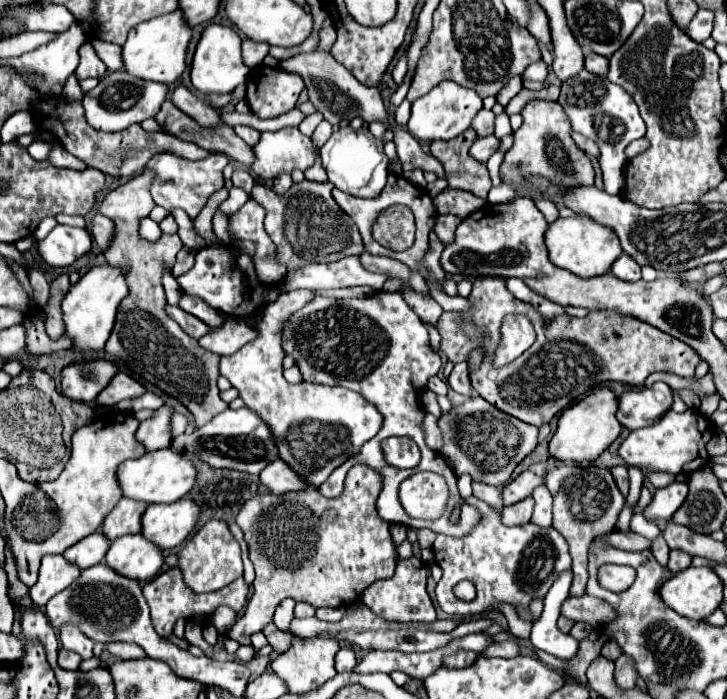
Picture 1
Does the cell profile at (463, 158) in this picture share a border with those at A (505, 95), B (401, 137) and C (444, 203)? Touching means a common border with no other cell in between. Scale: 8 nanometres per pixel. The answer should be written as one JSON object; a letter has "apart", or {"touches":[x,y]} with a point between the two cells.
{"A":"apart","B":{"touches":[441,164]},"C":{"touches":[468,191]}}

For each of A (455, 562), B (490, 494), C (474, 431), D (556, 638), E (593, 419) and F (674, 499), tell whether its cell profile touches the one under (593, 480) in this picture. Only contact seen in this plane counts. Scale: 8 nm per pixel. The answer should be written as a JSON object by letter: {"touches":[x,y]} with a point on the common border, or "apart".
{"A":{"touches":[566,543]},"B":"apart","C":"apart","D":{"touches":[571,581]},"E":{"touches":[576,463]},"F":"apart"}

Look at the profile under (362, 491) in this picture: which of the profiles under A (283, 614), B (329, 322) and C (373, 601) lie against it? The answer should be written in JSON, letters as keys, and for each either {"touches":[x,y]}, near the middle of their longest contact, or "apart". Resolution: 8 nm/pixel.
{"A":{"touches":[279,604]},"B":{"touches":[344,483]},"C":{"touches":[378,580]}}

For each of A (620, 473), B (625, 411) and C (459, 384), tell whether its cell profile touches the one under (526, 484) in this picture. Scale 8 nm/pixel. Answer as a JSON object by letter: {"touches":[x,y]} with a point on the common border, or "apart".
{"A":"apart","B":"apart","C":"apart"}

